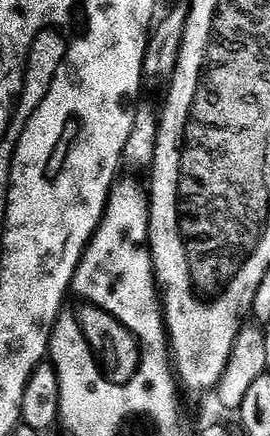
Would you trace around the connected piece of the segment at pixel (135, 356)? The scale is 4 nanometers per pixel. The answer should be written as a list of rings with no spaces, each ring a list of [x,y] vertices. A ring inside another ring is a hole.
[[[84,296],[75,297],[66,306],[63,315],[80,328],[80,336],[84,337],[92,364],[95,365],[96,377],[104,381],[110,390],[130,387],[143,364],[141,339],[133,335],[121,319],[103,307],[97,307],[97,303],[90,302]]]

